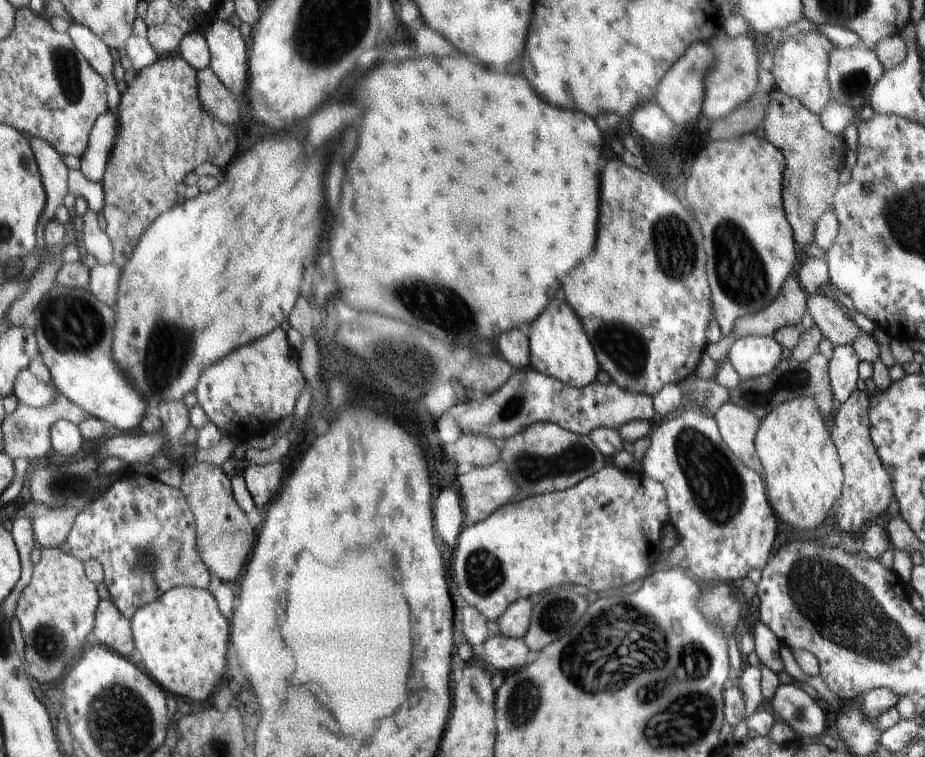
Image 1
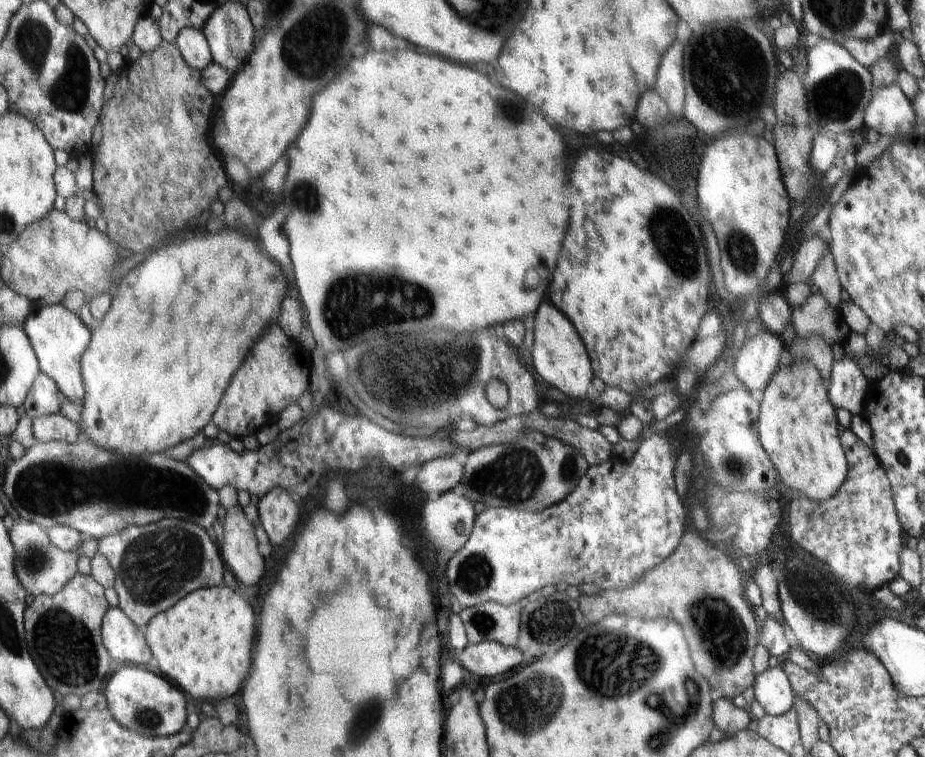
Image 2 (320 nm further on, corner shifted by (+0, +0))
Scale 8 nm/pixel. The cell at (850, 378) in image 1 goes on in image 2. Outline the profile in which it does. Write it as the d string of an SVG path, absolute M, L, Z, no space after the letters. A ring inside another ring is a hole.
M847 357L836 360L831 369L831 386L827 389L830 403L836 410L843 408L852 415L862 414L862 410L867 404L868 383L863 370L856 362Z

